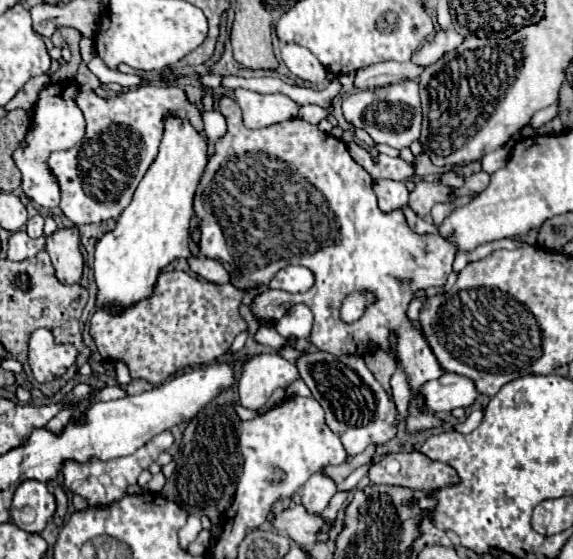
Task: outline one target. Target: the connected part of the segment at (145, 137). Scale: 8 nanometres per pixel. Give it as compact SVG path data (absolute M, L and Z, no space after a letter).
M146 85L112 99L102 99L94 91L80 91L76 103L86 119L86 135L76 147L52 153L48 167L62 193L60 209L78 227L118 219L128 207L138 183L158 155L168 113L188 119L196 131L204 131L200 109L188 101L178 85Z

